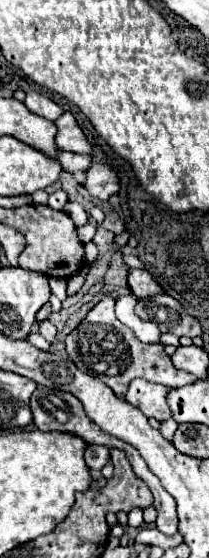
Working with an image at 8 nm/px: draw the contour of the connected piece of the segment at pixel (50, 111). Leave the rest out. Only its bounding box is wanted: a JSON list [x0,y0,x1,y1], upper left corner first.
[24,92,64,120]

